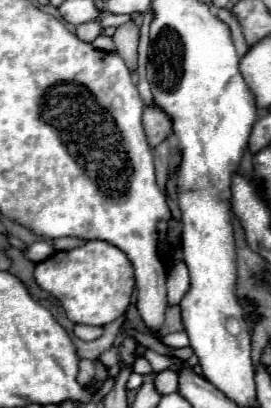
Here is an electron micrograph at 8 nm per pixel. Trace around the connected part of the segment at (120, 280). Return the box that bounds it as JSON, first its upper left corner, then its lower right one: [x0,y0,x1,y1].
[35,241,135,325]

